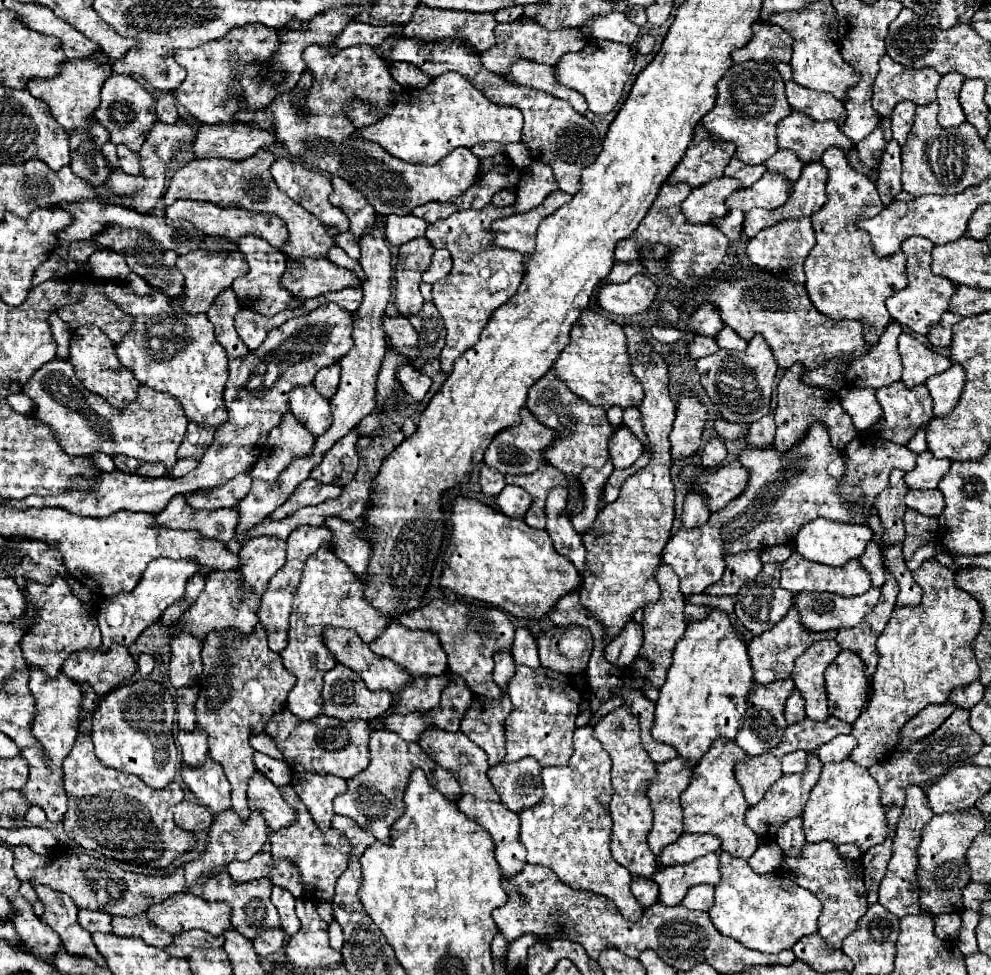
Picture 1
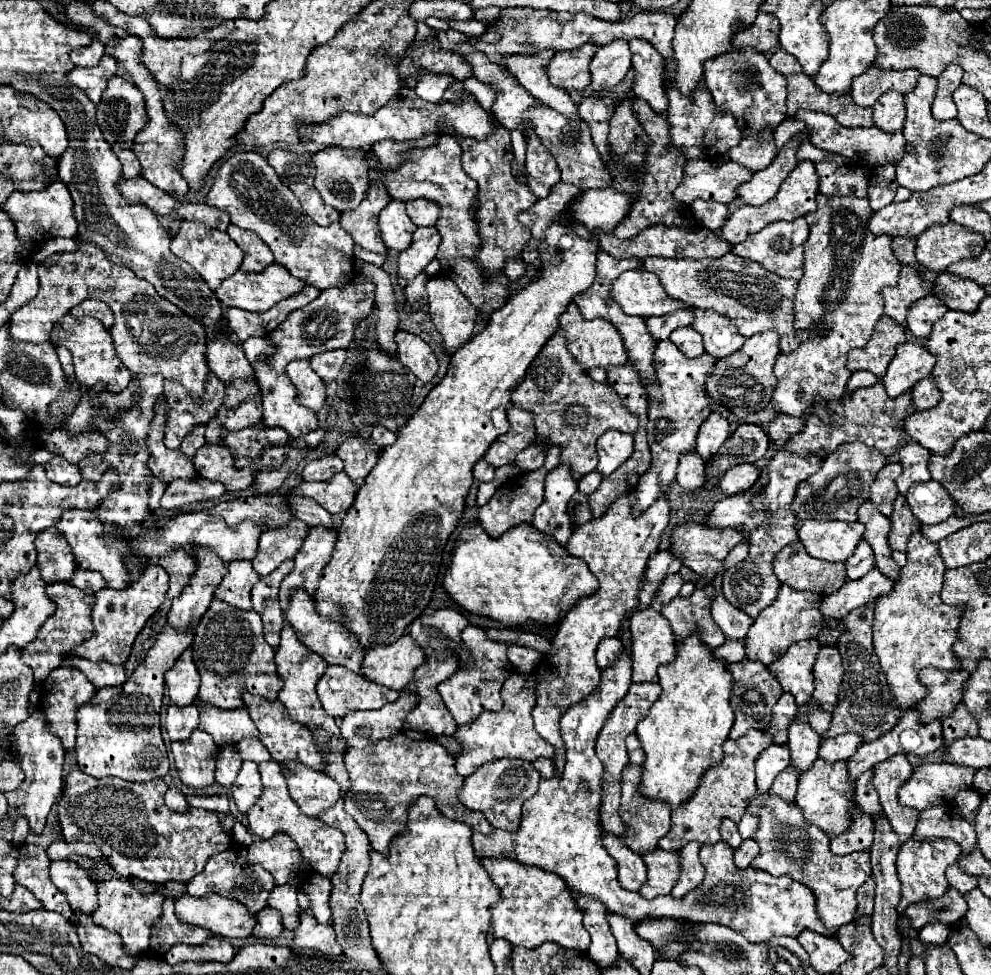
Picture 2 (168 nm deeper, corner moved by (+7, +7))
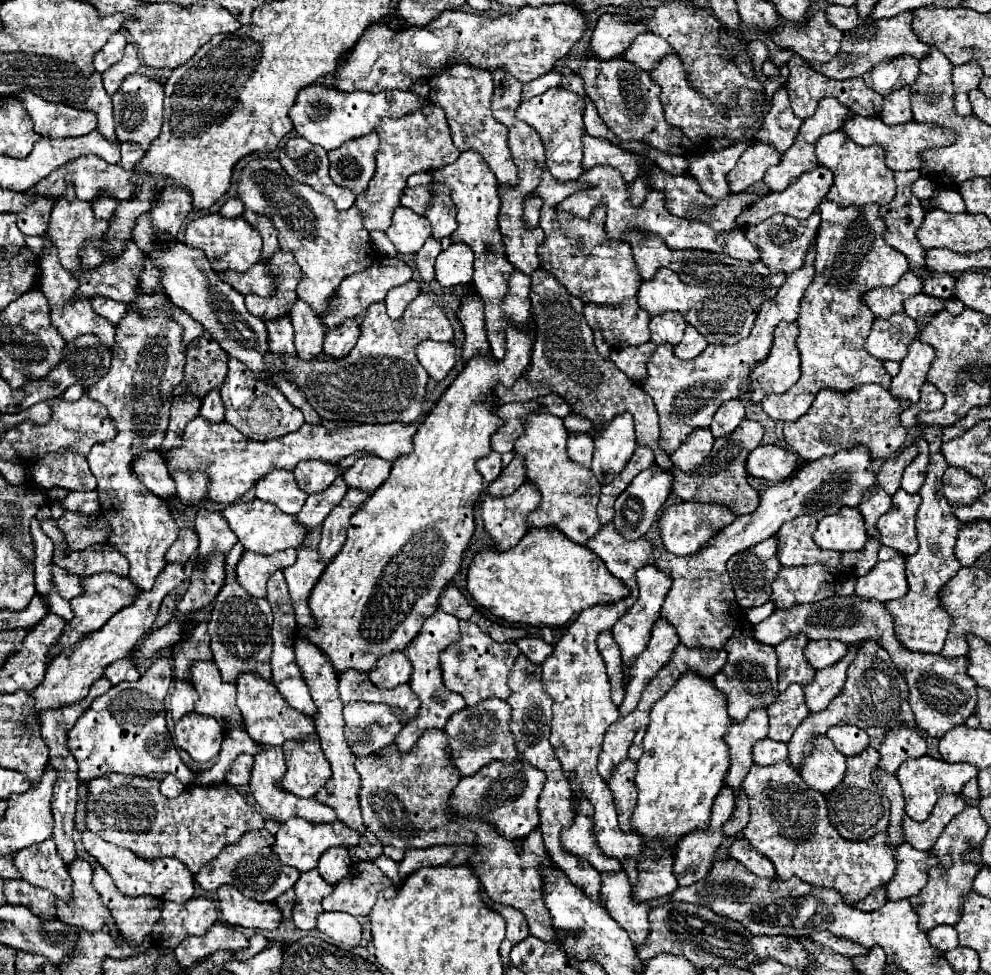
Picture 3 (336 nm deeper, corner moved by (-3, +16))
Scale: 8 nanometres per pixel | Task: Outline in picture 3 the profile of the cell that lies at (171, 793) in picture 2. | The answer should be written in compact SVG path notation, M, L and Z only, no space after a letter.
M164 776L164 780L160 782L160 790L162 790L162 794L166 796L166 798L176 798L176 796L180 796L182 792L184 792L184 784L176 778L176 776Z

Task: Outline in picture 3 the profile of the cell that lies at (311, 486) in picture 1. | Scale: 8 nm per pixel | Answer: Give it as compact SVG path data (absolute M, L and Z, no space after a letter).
M366 456L354 462L348 470L344 470L342 478L346 480L348 488L362 488L364 492L374 492L390 474L392 462L378 460L376 456Z

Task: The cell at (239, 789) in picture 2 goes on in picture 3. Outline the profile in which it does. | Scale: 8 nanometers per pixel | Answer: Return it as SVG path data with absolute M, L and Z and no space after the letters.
M238 756L234 760L234 764L230 766L228 774L226 774L228 784L232 784L232 786L248 784L250 782L250 768L252 766L254 766L254 758L252 756Z

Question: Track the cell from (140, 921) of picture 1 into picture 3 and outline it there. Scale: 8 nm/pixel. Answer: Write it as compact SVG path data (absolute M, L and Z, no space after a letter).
M102 866L94 868L92 882L104 906L112 912L116 926L126 938L126 942L132 948L138 948L144 942L144 938L152 932L154 922L160 918L160 910L152 902L142 902L140 898L122 894Z

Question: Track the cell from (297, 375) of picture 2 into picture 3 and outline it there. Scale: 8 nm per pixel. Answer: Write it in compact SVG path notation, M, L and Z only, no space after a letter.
M298 300L290 312L292 326L296 330L294 342L300 360L316 360L322 354L322 340L324 340L324 326L318 314L302 300Z

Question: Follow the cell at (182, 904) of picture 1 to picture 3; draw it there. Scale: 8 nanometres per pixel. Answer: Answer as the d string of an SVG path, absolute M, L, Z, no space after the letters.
M234 886L218 888L218 904L224 922L252 930L272 930L282 922L282 912L270 902L258 902L242 896Z

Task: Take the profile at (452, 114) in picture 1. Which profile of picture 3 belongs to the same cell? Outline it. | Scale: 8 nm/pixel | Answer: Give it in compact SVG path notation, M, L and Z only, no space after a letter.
M310 86L296 96L296 104L290 110L294 130L312 144L320 144L324 150L334 150L344 142L362 138L378 126L380 118L402 118L418 108L426 108L428 98L420 98L414 92L336 92L334 88Z

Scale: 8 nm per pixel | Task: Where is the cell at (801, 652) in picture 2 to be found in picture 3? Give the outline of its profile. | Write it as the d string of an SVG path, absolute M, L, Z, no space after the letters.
M796 636L796 638L788 638L782 644L776 646L776 654L778 654L778 690L784 692L790 684L800 684L806 686L810 684L810 680L814 680L816 670L810 668L806 656L804 656L804 648L808 644L806 636Z

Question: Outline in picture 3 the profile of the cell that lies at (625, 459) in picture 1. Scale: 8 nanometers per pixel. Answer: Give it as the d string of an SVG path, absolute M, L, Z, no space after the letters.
M620 414L606 424L602 436L594 440L592 472L600 484L610 484L622 472L636 450L634 422L630 414Z

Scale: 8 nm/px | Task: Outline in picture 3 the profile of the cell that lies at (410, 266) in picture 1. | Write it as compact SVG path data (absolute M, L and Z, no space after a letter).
M432 186L432 196L434 200L432 200L432 206L426 210L426 218L432 224L432 238L442 240L456 230L456 212L450 200L446 200L450 198L450 190Z

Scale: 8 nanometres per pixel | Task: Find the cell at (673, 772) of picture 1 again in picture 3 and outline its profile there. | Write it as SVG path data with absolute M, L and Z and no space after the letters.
M624 760L614 768L612 778L608 780L608 786L614 794L614 804L618 810L618 820L620 820L622 832L634 830L634 828L630 828L630 816L634 812L634 800L636 800L636 792L638 792L634 788L634 772L636 772L636 762Z

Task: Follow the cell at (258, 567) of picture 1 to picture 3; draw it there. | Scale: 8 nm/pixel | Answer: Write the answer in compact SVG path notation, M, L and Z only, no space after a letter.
M338 476L334 480L334 484L330 484L330 488L322 490L322 492L312 492L304 504L304 508L300 510L300 514L296 514L296 520L310 532L316 526L322 524L322 520L330 514L330 510L342 500L342 496L346 494L348 486L342 480L342 476Z

